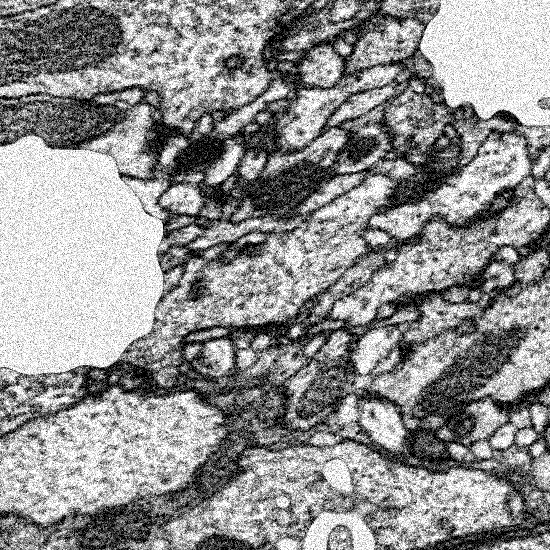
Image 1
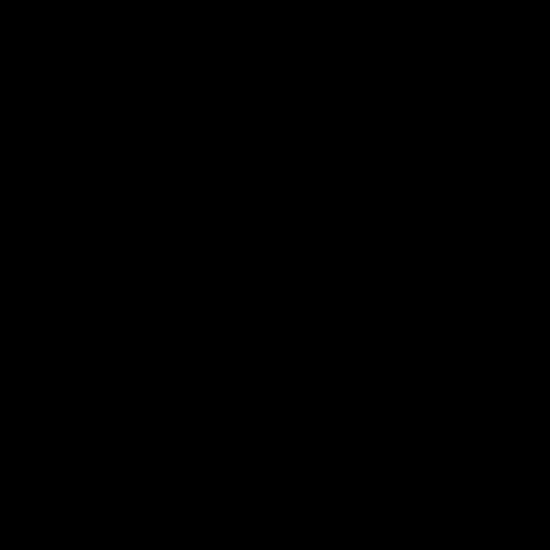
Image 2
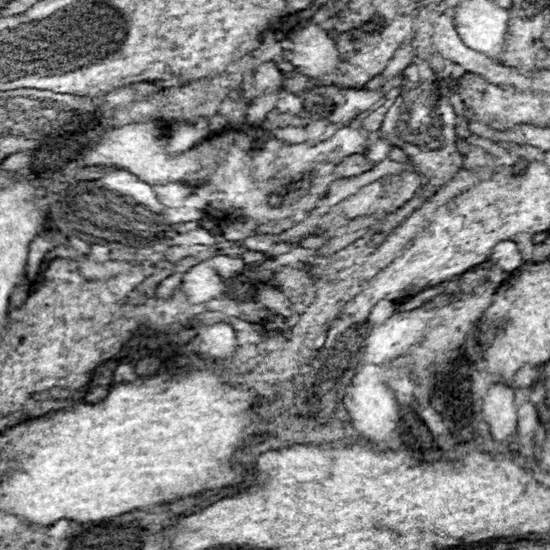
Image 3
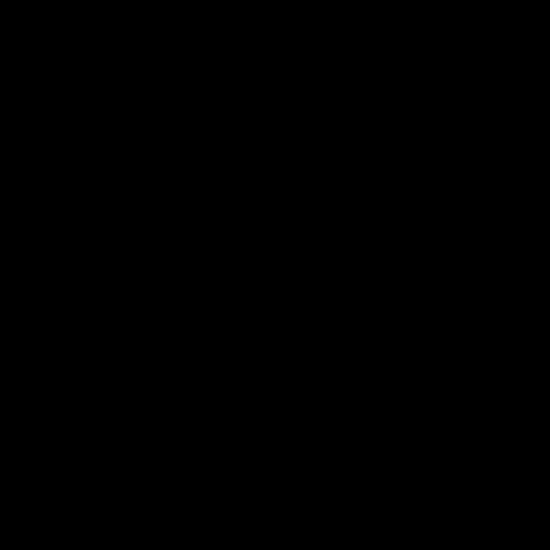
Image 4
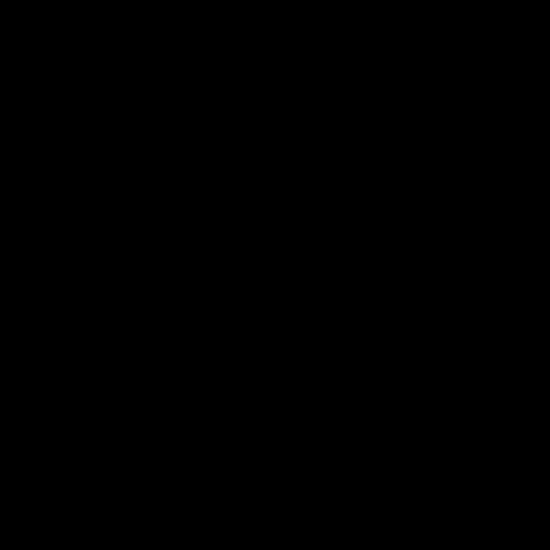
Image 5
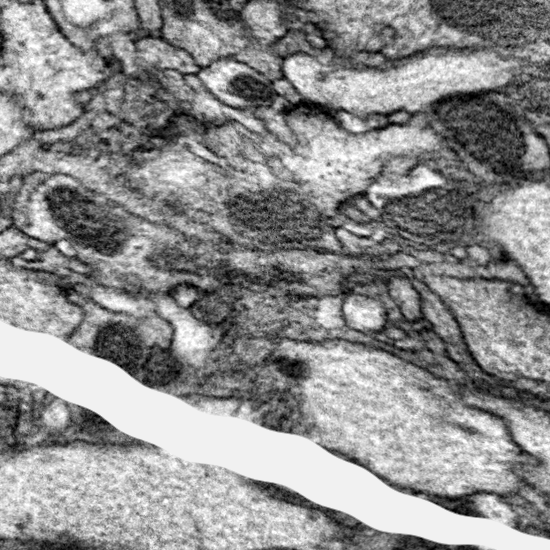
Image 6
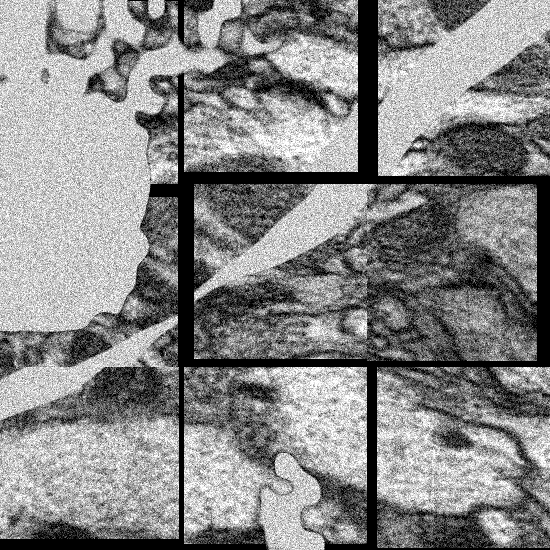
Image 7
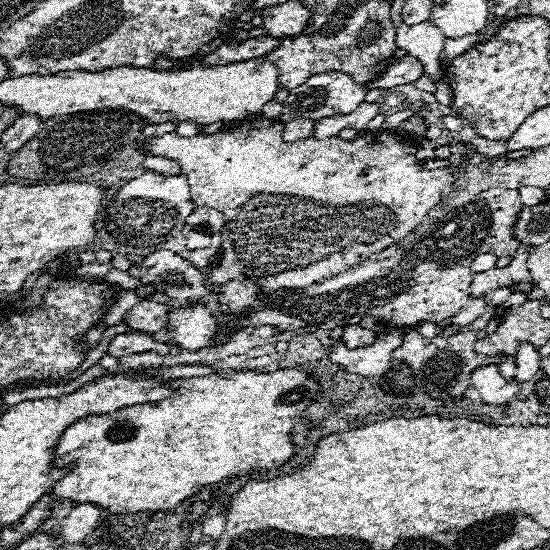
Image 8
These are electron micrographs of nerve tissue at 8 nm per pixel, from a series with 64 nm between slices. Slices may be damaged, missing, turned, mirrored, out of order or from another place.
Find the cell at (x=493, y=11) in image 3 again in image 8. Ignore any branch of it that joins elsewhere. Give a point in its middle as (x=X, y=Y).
(x=466, y=13)

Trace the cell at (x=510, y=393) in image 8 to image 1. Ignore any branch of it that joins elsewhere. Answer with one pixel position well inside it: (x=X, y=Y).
(x=502, y=439)

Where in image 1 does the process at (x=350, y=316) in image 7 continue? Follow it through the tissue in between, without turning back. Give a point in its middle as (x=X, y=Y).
(x=218, y=360)

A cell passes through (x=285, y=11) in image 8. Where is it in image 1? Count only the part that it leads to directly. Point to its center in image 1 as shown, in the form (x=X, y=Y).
(x=322, y=68)

